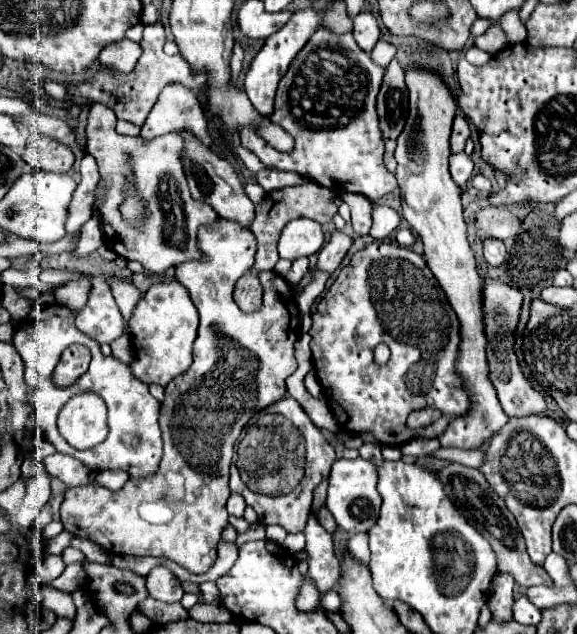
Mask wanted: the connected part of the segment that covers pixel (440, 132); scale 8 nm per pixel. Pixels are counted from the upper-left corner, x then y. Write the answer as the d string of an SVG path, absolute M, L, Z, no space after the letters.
M416 65L406 67L406 87L410 91L410 113L396 147L396 179L400 185L402 215L408 221L410 229L424 243L424 259L428 261L432 273L436 275L440 287L444 289L452 309L462 323L462 347L456 369L464 379L468 379L466 387L472 395L472 411L466 417L454 419L444 431L444 435L440 435L440 443L442 447L478 449L480 445L488 443L488 439L496 431L500 431L500 427L504 427L508 415L504 415L504 409L496 399L496 391L492 391L492 383L488 383L488 363L484 355L484 323L478 305L480 275L476 271L474 253L470 251L466 239L460 187L452 183L448 171L450 129L456 113L456 101L440 73Z

